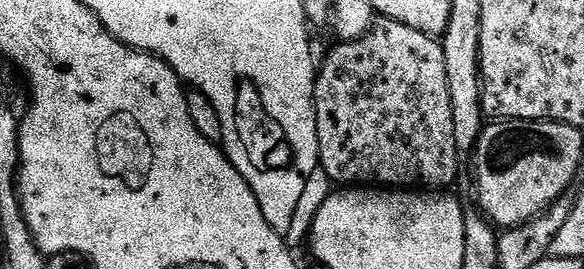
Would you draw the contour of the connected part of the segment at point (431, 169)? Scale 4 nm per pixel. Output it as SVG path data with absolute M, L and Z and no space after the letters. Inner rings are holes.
M379 18L372 30L351 43L335 42L329 48L327 60L316 71L314 81L314 112L318 130L318 161L321 174L326 174L334 185L361 185L378 189L446 189L458 175L460 152L452 129L452 97L448 93L448 73L444 69L441 42L433 35L425 35L400 21Z

